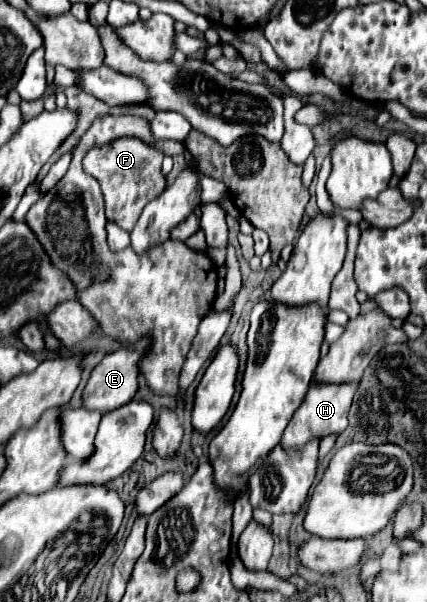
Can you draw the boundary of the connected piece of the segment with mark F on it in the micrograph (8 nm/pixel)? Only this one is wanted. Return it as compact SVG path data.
M135 137L115 139L113 143L95 147L85 155L85 171L99 179L101 191L105 195L107 219L111 223L117 223L121 229L129 233L133 231L143 207L155 197L159 197L167 187L167 179L161 173L161 161L161 151L149 147L147 143Z

